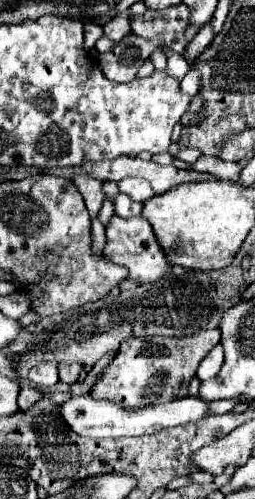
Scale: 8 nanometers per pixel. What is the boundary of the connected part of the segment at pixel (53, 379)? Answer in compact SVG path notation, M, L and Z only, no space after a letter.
M49 363L49 365L33 367L29 371L29 381L35 387L39 387L39 389L49 389L51 385L55 385L59 381L59 377L57 377L57 365L55 363Z

